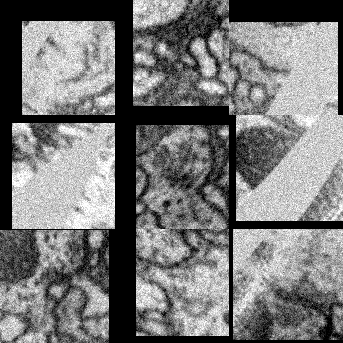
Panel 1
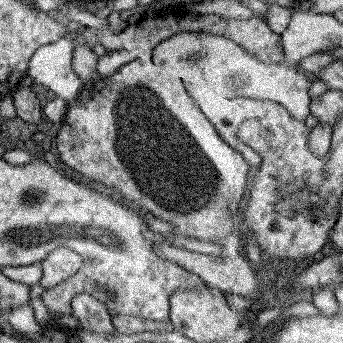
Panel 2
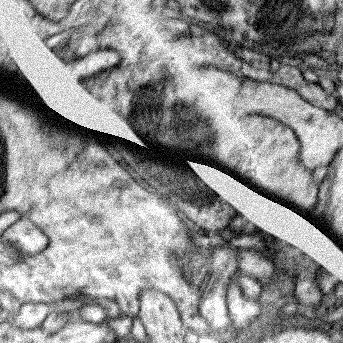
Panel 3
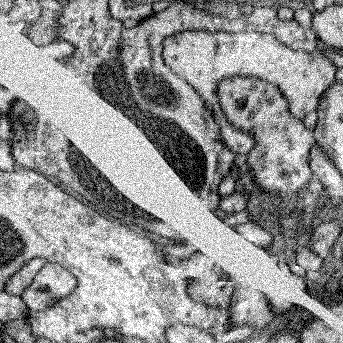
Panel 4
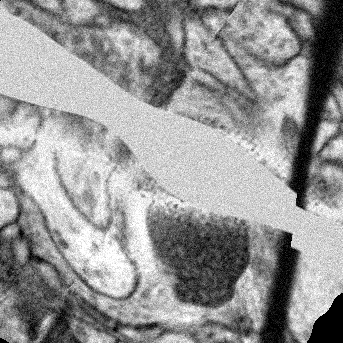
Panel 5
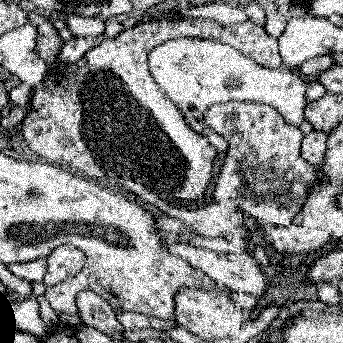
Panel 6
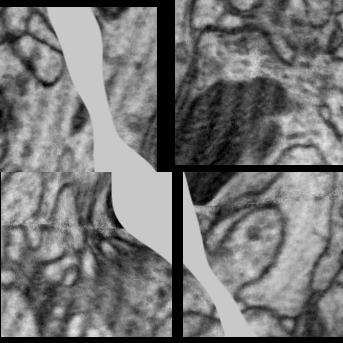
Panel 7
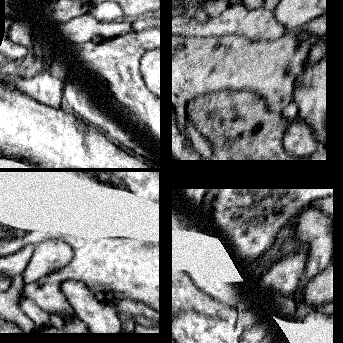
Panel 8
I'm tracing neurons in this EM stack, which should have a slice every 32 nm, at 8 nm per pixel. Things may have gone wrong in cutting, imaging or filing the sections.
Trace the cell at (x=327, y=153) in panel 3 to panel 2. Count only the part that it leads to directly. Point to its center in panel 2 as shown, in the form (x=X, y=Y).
(x=200, y=68)

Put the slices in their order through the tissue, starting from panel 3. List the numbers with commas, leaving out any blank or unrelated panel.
3, 4, 7, 1, 8, 5, 6, 2

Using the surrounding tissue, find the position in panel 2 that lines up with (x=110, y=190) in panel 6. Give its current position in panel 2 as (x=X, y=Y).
(x=106, y=193)

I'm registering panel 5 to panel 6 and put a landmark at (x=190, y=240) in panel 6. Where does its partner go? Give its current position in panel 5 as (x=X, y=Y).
(x=235, y=98)

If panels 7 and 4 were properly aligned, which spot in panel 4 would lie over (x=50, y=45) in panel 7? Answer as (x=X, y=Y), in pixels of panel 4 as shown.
(x=36, y=273)

